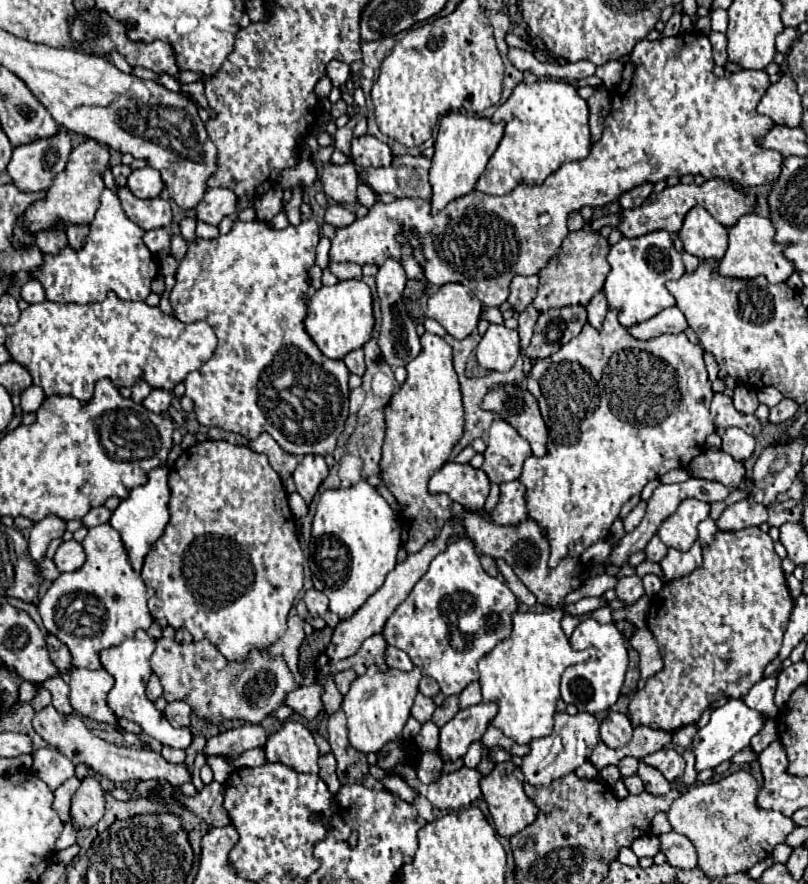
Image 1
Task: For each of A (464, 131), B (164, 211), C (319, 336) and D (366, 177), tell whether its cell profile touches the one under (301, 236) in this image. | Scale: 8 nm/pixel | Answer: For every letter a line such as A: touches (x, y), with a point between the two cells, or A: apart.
A: apart
B: apart
C: touches (312, 339)
D: apart

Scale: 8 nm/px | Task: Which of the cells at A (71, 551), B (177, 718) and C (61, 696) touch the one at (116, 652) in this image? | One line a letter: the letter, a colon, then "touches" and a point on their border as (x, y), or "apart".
A: apart
B: touches (170, 723)
C: apart

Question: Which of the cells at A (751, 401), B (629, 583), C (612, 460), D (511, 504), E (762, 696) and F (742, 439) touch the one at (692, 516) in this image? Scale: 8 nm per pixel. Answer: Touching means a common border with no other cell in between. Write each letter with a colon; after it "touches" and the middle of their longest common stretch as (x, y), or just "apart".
A: apart
B: apart
C: apart
D: apart
E: apart
F: apart

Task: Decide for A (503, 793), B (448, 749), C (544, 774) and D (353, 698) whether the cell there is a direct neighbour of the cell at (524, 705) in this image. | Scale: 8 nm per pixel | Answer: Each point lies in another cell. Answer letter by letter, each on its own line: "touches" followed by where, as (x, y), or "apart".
A: apart
B: touches (498, 708)
C: touches (548, 734)
D: apart

